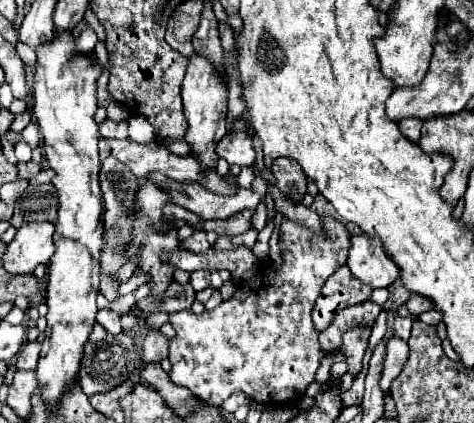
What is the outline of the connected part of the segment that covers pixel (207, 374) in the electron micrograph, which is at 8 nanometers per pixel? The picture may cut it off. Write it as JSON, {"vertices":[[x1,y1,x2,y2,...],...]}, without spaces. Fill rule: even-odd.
{"vertices":[[322,217,320,221,322,231,312,231,306,225,284,219,278,233,282,265,272,263,268,267,262,267,212,313,204,311,200,315,194,315,188,309,170,315,170,323,176,329,176,339,170,341,172,383,190,389,192,395,216,407,220,407,222,401,226,401,232,393,244,393,262,405,292,405,304,395,306,387,316,379,316,369,320,367,322,357,328,355,324,349,320,349,318,331,312,323,312,309,324,281,336,271,336,267,346,263,350,249,350,231,344,223,332,217]]}

